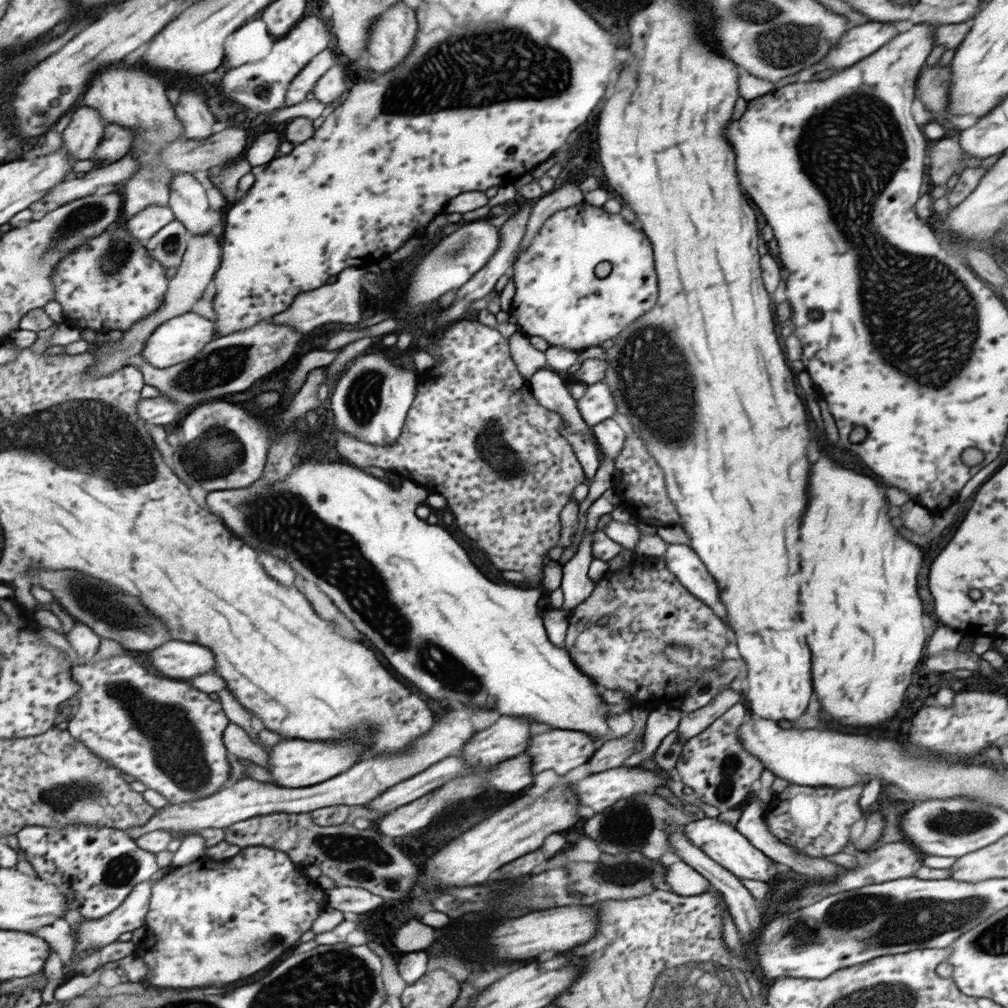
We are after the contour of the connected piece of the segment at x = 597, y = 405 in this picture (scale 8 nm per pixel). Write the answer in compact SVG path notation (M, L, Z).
M602 381L589 384L583 396L576 400L576 405L581 418L590 428L615 414L613 396Z

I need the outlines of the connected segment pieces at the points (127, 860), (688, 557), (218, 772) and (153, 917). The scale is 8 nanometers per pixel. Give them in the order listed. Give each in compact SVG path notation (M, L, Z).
M87 823L61 828L33 825L21 829L16 838L37 875L67 894L73 892L78 912L89 922L117 910L137 884L151 880L160 869L155 853L141 848L126 830L119 827L97 827Z
M667 543L667 550L663 551L661 556L665 566L672 571L681 584L691 592L691 594L707 607L719 603L718 591L715 580L707 572L705 565L697 558L695 551L689 545Z
M113 656L112 658L105 658L105 660L99 660L94 664L75 666L72 668L72 672L75 674L75 679L82 684L82 688L76 695L80 700L78 711L70 720L67 730L79 742L89 746L97 756L101 756L107 762L115 764L115 768L123 770L125 774L134 776L139 782L151 788L151 790L156 790L170 804L185 804L185 802L191 802L191 800L203 800L203 798L217 794L221 791L221 786L229 782L229 778L231 778L231 761L229 761L229 757L231 754L225 746L224 733L227 731L230 722L227 714L225 714L225 710L223 710L223 706L221 706L220 700L213 700L205 691L194 687L187 680L169 680L169 678L153 676L153 674L147 672L146 666L139 664L131 656Z
M266 846L244 848L237 856L223 861L202 857L188 866L171 869L161 879L153 883L152 901L146 924L149 933L145 940L140 943L140 947L135 950L135 956L144 959L149 966L149 973L145 975L143 984L147 985L151 982L153 986L163 986L163 988L195 988L195 986L199 988L199 986L217 984L217 982L231 984L235 980L243 980L243 978L249 978L251 974L261 972L263 968L277 962L283 954L287 954L295 944L300 942L303 934L313 928L315 918L321 914L321 911L328 904L326 891L314 884L304 869L292 862L292 858L287 852Z

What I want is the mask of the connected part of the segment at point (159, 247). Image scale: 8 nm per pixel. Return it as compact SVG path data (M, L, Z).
M173 220L145 243L148 252L163 262L165 268L178 269L183 264L193 234L180 221Z

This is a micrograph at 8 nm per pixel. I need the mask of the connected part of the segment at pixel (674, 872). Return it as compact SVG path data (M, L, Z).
M677 861L666 867L664 882L669 884L673 893L685 896L695 896L706 891L710 884L683 861Z

